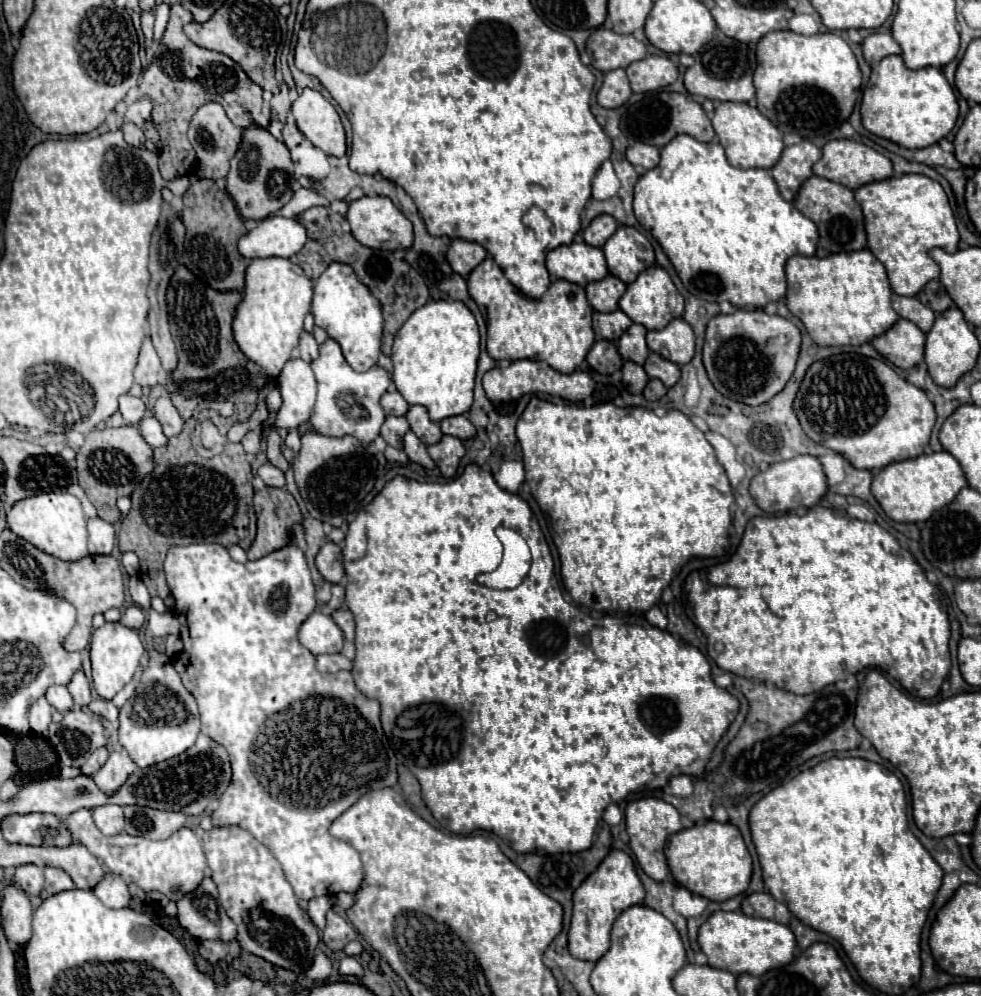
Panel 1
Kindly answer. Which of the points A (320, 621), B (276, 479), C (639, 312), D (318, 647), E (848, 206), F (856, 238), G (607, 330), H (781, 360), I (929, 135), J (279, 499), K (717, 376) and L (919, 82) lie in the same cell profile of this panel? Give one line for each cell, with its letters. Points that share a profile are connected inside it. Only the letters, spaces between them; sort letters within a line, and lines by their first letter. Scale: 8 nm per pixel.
A D
B
C
E F
G
H K
I L
J

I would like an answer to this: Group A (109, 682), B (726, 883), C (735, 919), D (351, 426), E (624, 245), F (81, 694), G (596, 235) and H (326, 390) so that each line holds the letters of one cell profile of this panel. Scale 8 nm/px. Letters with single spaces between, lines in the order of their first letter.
A
B
C
D H
E
F
G

